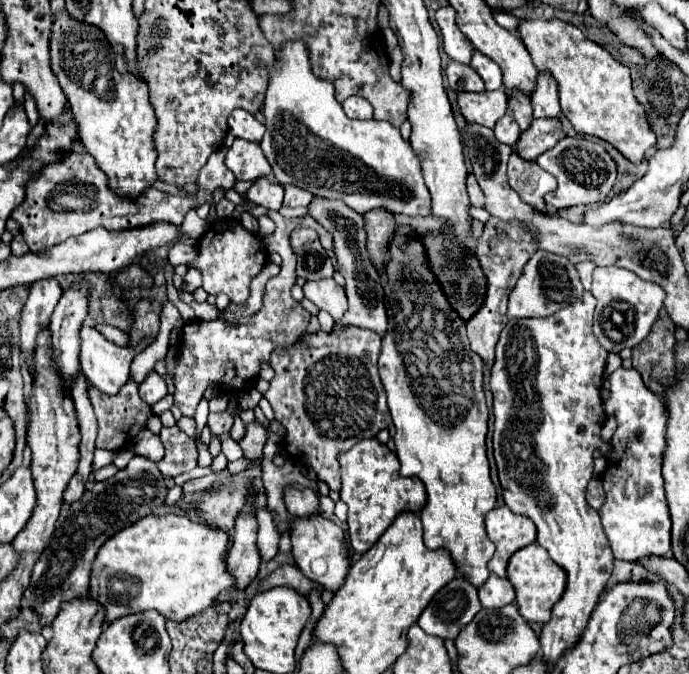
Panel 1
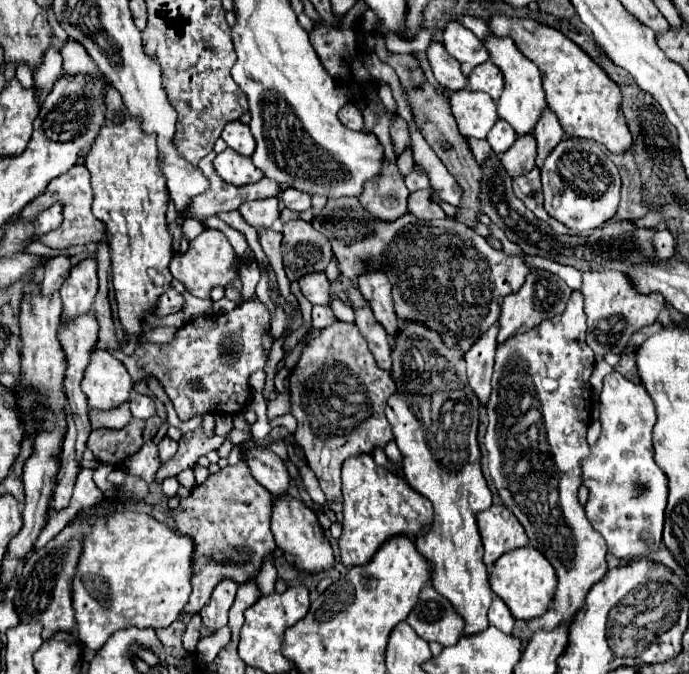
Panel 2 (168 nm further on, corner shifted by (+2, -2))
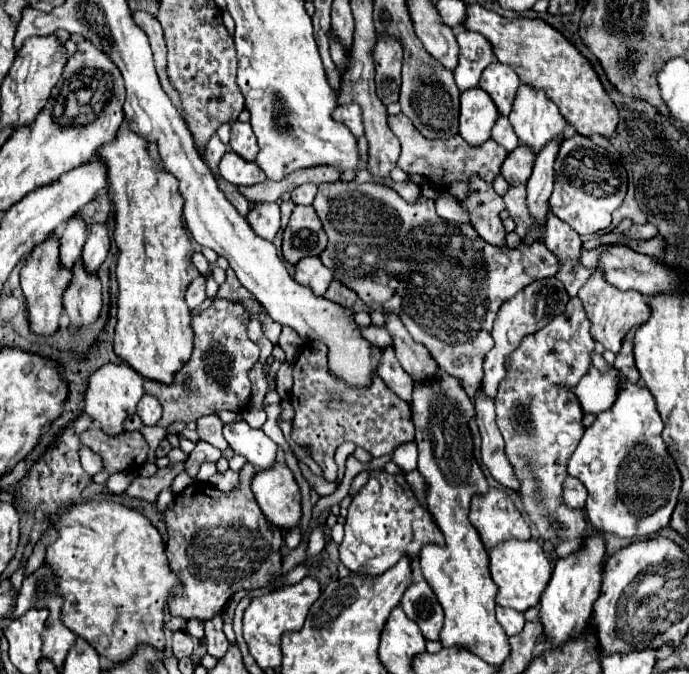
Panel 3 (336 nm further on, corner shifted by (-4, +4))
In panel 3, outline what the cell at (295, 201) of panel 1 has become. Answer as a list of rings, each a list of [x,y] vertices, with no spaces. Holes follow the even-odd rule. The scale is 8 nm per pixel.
[[[302,184],[298,188],[292,190],[292,202],[294,204],[312,204],[314,202],[314,196],[316,196],[316,186],[314,184]]]

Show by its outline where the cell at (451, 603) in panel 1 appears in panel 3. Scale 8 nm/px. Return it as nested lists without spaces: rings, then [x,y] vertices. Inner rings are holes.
[[[420,580],[406,590],[402,598],[402,608],[406,616],[420,626],[426,640],[440,638],[440,630],[444,624],[444,610],[436,594],[432,594],[432,588],[428,586],[426,580]]]

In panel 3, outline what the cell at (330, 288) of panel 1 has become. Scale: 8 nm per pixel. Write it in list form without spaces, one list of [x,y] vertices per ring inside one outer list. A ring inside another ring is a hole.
[[[302,258],[296,264],[296,272],[294,272],[294,280],[312,288],[312,292],[316,296],[324,296],[330,282],[332,282],[332,270],[328,270],[320,258]]]

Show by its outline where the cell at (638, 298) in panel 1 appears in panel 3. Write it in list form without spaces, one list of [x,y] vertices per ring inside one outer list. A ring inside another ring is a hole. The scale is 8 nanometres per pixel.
[[[594,270],[588,278],[588,282],[582,286],[582,290],[578,292],[586,314],[592,322],[590,334],[596,342],[600,342],[606,350],[612,350],[614,354],[620,350],[622,346],[622,338],[626,336],[626,332],[634,326],[644,324],[650,318],[650,308],[648,308],[648,300],[644,296],[640,296],[636,290],[618,290],[616,286],[612,286],[606,278],[602,270]]]

